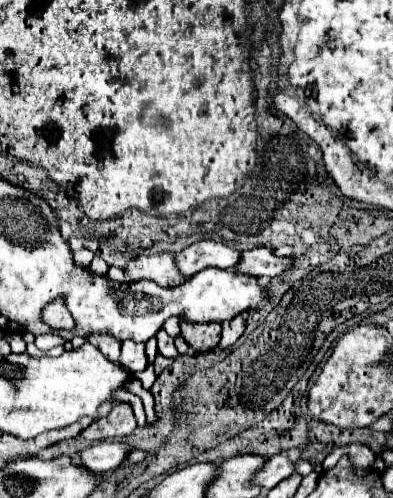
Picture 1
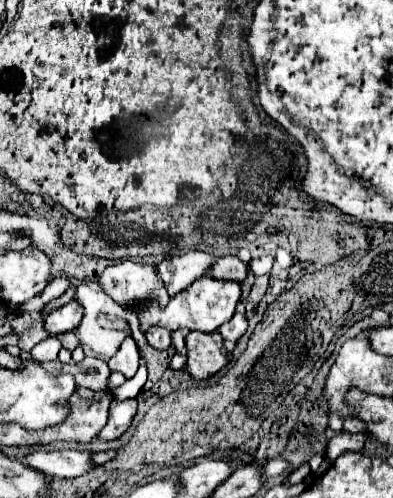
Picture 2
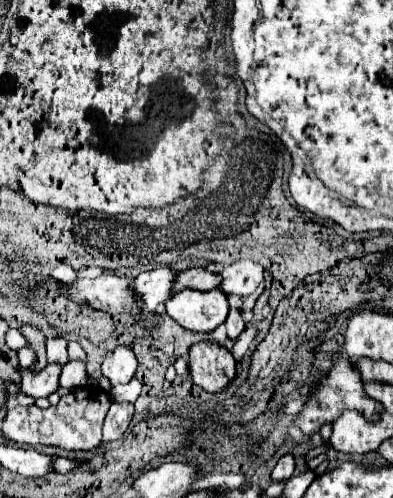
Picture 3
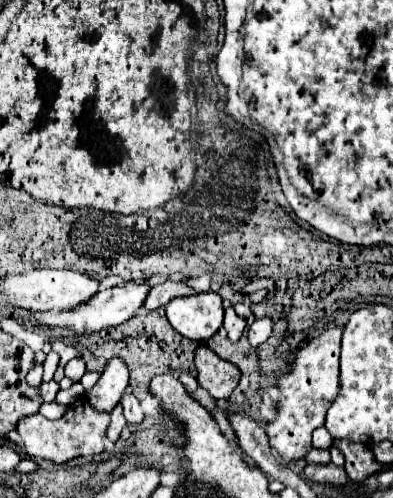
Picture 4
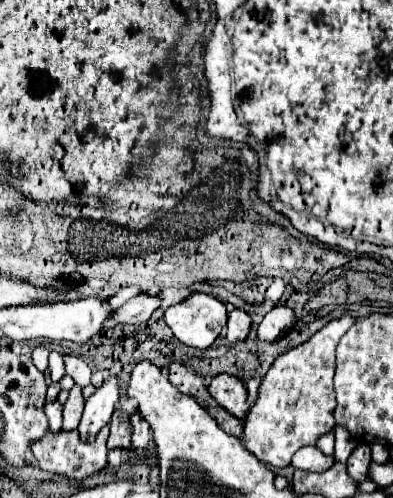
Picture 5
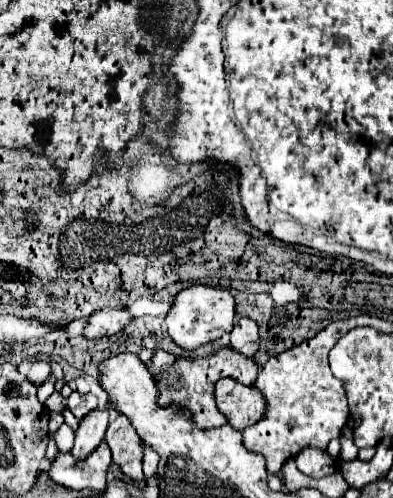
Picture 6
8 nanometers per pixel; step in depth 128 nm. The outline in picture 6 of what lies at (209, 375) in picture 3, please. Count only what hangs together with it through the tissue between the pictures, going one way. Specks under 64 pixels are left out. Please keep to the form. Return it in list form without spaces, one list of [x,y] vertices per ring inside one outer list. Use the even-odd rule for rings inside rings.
[[[232,378],[218,380],[216,404],[234,430],[244,430],[264,418],[264,396],[254,386],[244,386]]]

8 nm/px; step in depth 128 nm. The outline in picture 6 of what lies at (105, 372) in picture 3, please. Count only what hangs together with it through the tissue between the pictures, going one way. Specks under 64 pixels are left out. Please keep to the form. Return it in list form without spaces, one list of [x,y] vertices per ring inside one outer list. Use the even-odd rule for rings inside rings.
[[[108,410],[90,412],[80,422],[80,428],[78,428],[76,440],[74,440],[74,448],[72,448],[72,456],[76,460],[84,460],[86,456],[90,456],[90,452],[94,452],[100,446],[100,442],[104,440],[106,426],[108,426]]]

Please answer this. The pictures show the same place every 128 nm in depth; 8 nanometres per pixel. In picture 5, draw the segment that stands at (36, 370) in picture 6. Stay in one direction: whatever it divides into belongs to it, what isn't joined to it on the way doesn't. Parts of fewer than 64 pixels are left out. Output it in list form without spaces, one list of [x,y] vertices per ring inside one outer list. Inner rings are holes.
[[[38,346],[32,352],[32,362],[40,372],[46,372],[46,368],[48,368],[48,354],[50,354],[50,350],[44,346]]]

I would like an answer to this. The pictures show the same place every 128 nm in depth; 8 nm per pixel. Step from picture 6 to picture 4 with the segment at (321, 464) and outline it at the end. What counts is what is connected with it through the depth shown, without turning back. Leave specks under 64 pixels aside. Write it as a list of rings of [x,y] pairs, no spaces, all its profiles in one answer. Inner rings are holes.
[[[312,448],[304,456],[304,460],[306,460],[306,464],[328,464],[331,461],[331,456],[328,450],[316,450],[316,448]]]

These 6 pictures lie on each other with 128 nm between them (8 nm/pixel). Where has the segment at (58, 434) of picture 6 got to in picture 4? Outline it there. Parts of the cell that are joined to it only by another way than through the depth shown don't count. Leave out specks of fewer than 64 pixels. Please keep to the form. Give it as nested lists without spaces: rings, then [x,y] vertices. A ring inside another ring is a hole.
[[[74,358],[66,364],[66,376],[72,380],[72,384],[80,382],[80,378],[84,376],[86,372],[86,366],[84,366],[84,360],[82,358]]]

